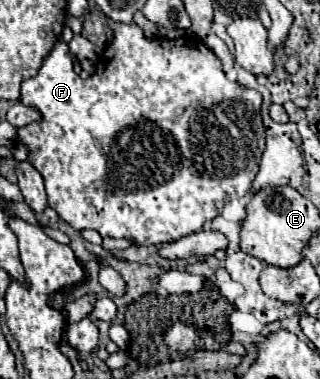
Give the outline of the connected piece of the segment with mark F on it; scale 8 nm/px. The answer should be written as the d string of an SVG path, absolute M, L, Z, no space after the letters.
M108 18L108 24L114 30L114 40L106 46L104 54L100 56L94 76L90 76L88 80L82 80L80 76L76 76L72 70L72 56L68 48L60 48L56 42L52 52L44 58L44 64L38 70L38 74L22 84L22 102L26 106L38 108L42 112L42 120L32 122L26 128L20 128L18 130L20 142L28 146L30 150L28 162L42 174L46 182L50 206L74 230L92 228L92 230L98 230L102 238L134 238L136 244L144 244L144 246L174 242L182 236L202 230L204 224L212 222L228 202L244 198L246 192L250 190L250 184L258 174L258 164L264 152L264 138L266 138L262 116L260 116L262 94L258 90L244 88L238 82L228 80L222 72L222 64L216 58L216 54L210 48L206 48L204 42L198 40L196 36L182 36L176 40L146 38L142 28L134 22L118 24Z

